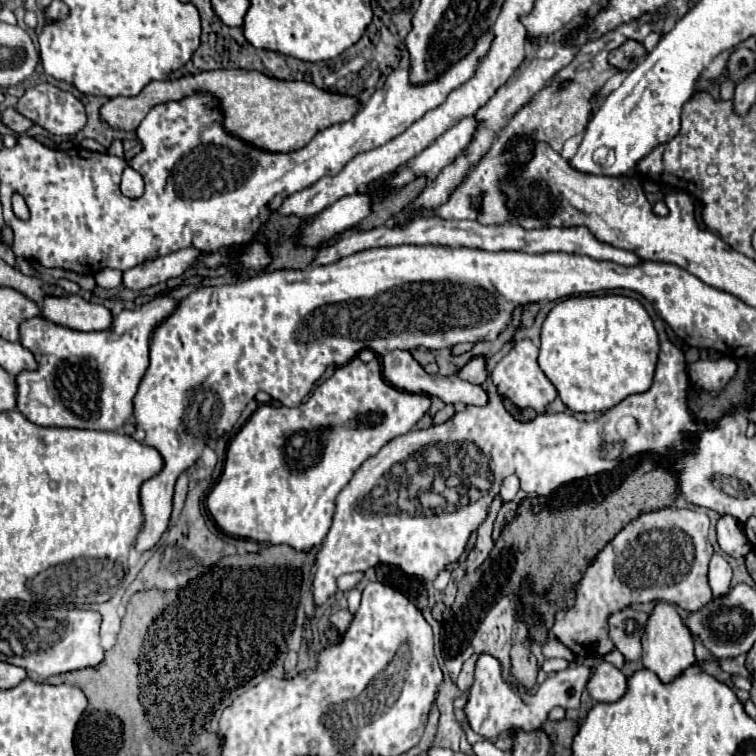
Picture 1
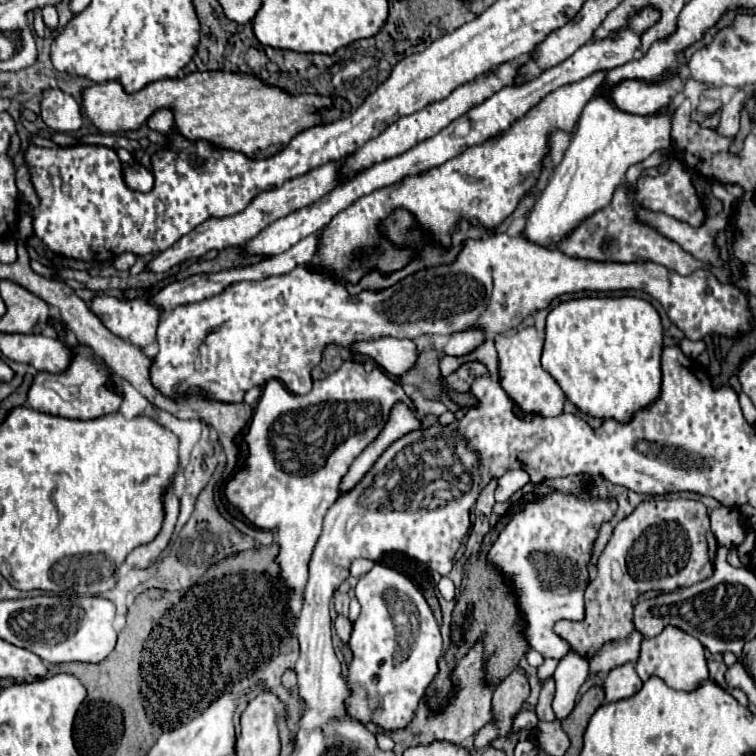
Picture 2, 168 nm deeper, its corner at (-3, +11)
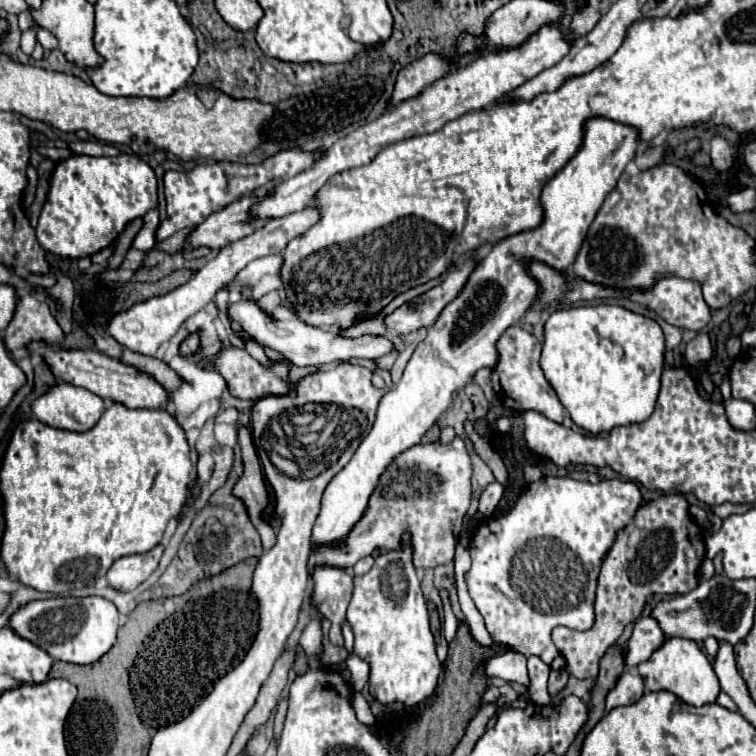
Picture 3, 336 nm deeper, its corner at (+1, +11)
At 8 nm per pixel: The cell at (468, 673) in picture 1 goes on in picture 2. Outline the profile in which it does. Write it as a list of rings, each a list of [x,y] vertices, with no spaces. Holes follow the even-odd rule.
[[[515,668],[507,678],[503,678],[493,692],[493,714],[497,720],[485,724],[475,736],[475,748],[487,746],[497,736],[507,736],[511,728],[511,716],[515,716],[521,704],[529,696],[529,682],[523,668]]]

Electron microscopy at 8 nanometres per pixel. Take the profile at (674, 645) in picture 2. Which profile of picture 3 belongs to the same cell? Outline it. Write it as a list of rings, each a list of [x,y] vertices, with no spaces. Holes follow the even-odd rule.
[[[667,638],[667,642],[653,652],[653,656],[647,662],[641,662],[637,666],[641,678],[645,680],[647,692],[659,692],[667,690],[673,692],[679,700],[691,706],[705,706],[713,704],[721,692],[719,680],[713,672],[713,666],[709,664],[707,656],[701,652],[701,648],[693,640],[685,638]]]

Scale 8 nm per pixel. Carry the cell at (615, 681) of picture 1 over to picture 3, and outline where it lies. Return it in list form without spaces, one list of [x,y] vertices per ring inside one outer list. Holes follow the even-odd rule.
[[[625,670],[621,674],[617,686],[607,696],[607,712],[617,706],[627,706],[631,702],[635,704],[643,694],[645,694],[645,690],[643,690],[641,676],[635,670],[633,670],[633,674],[629,670]]]

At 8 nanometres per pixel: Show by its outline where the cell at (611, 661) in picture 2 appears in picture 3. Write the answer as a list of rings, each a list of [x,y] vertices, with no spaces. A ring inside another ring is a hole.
[[[653,616],[639,618],[635,622],[633,634],[627,642],[627,652],[625,652],[625,662],[627,666],[637,666],[639,662],[649,660],[649,656],[661,648],[661,644],[667,640],[663,630],[659,628],[657,620]]]

